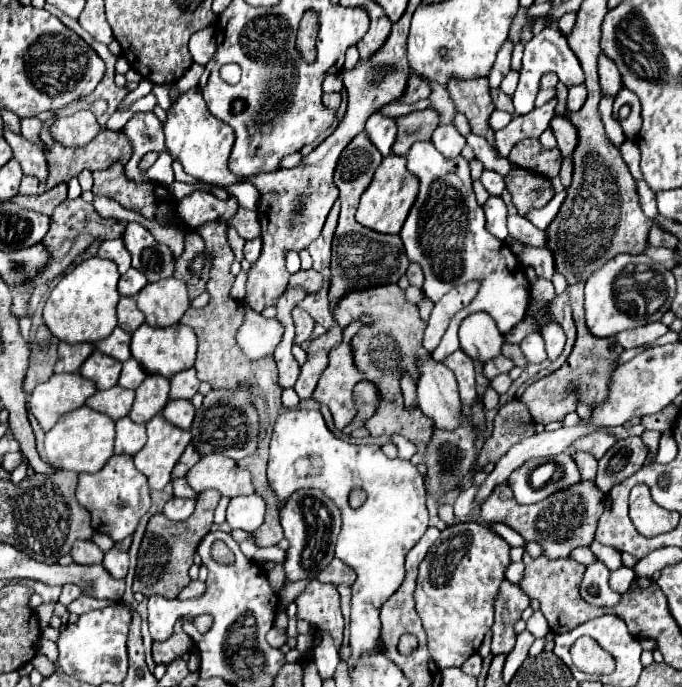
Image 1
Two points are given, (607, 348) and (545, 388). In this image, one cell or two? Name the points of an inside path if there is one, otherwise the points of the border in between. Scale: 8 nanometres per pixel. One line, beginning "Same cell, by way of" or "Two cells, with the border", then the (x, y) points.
Same cell, by way of (575, 373)

